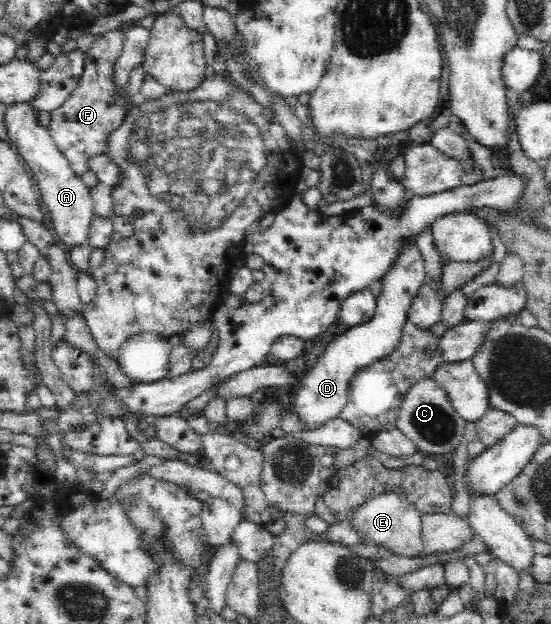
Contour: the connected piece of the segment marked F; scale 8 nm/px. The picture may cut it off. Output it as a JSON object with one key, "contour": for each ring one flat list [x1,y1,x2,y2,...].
{"contour":[[136,21,126,27,119,26,115,30,96,36,91,48,84,53,83,72,78,86,59,108,50,112,51,121,46,129,77,176,83,176,91,170,90,158,107,152,111,134,119,130,128,110,133,108,133,105,127,105,127,83,117,83,114,66,117,65,123,50,124,32,138,23,139,21]]}

